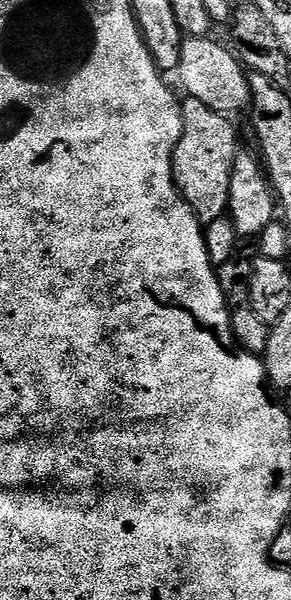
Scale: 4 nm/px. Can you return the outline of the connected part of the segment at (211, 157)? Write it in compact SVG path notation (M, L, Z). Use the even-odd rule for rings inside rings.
M187 95L181 101L182 137L174 151L174 185L196 214L199 224L205 226L216 218L227 215L232 186L232 162L240 150L238 132L229 115L210 109L203 102Z

